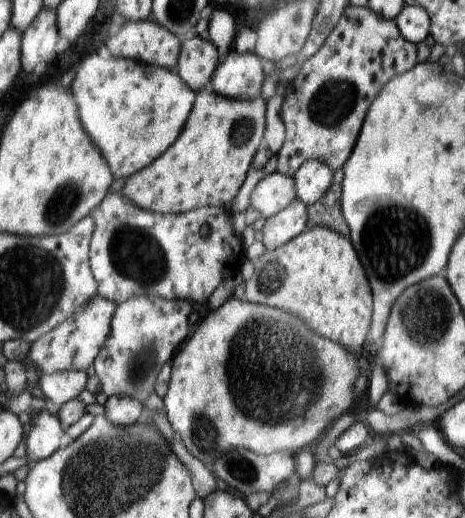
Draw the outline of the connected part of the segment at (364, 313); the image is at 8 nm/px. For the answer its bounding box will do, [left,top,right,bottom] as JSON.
[245,226,372,356]

